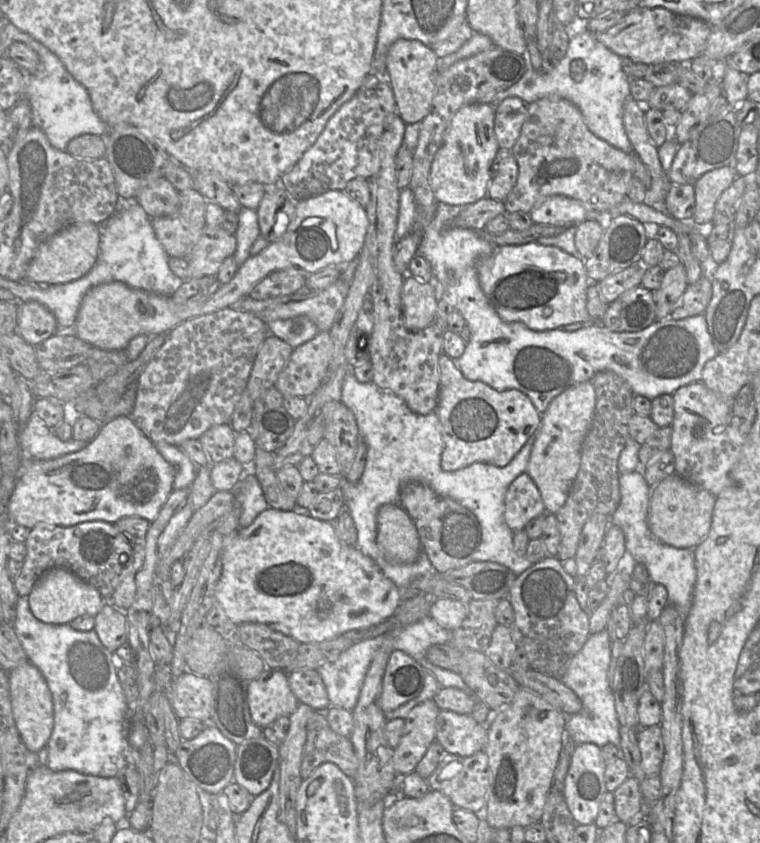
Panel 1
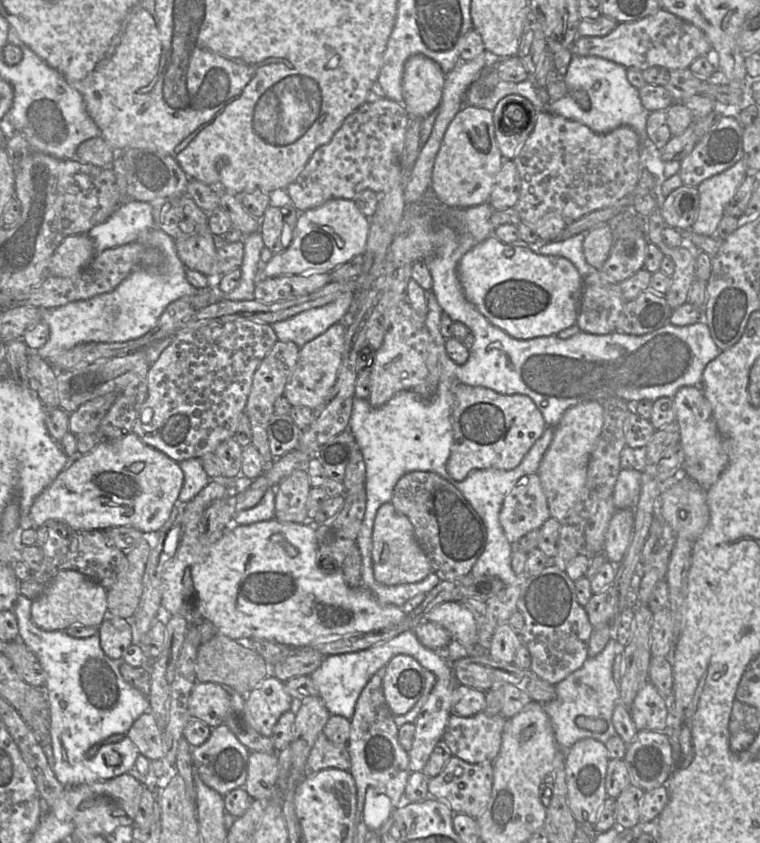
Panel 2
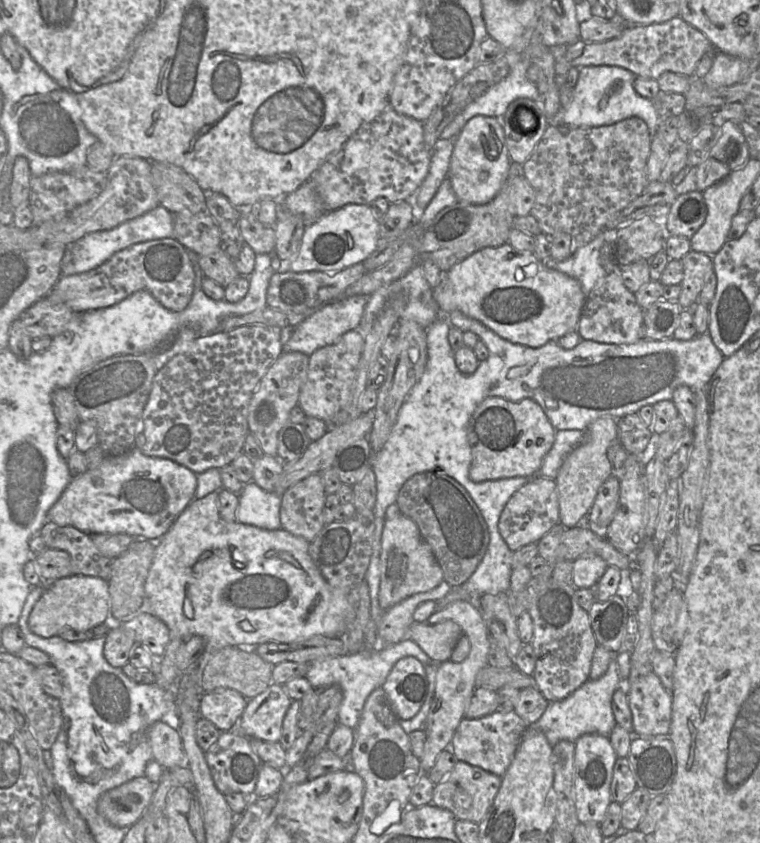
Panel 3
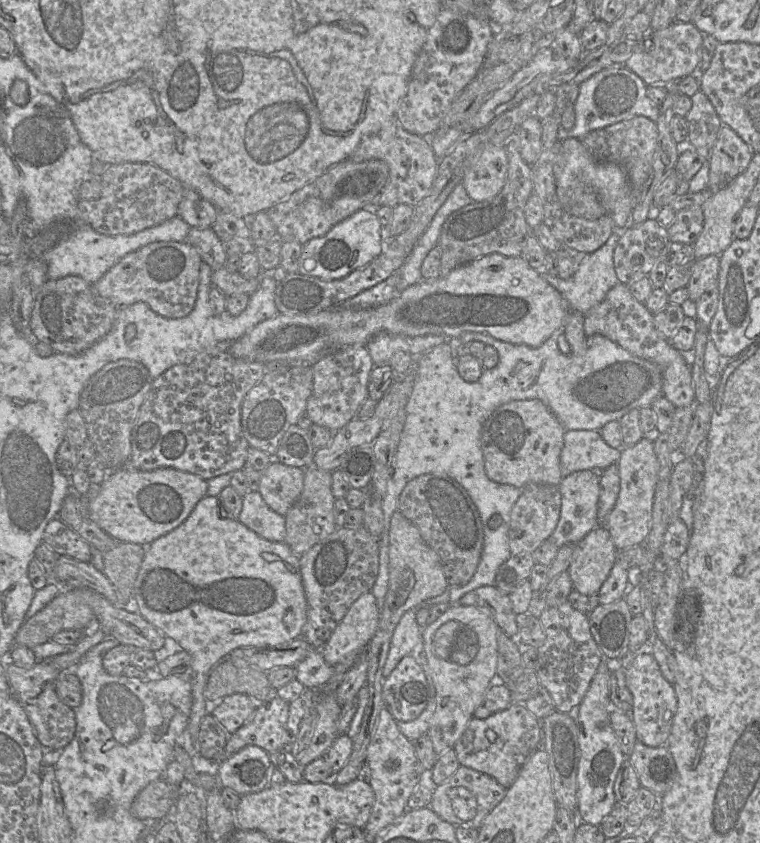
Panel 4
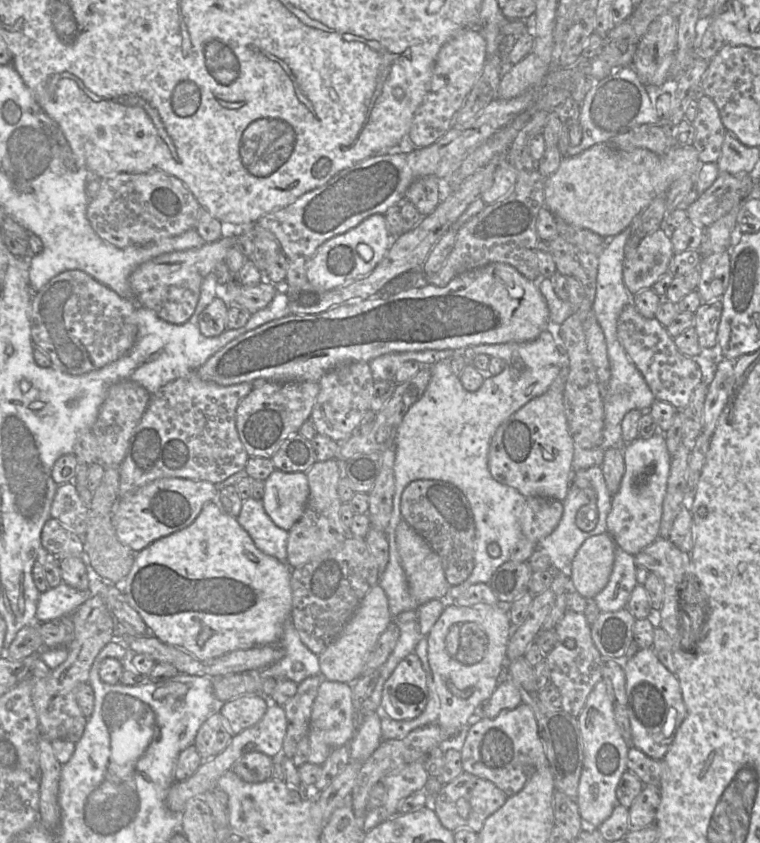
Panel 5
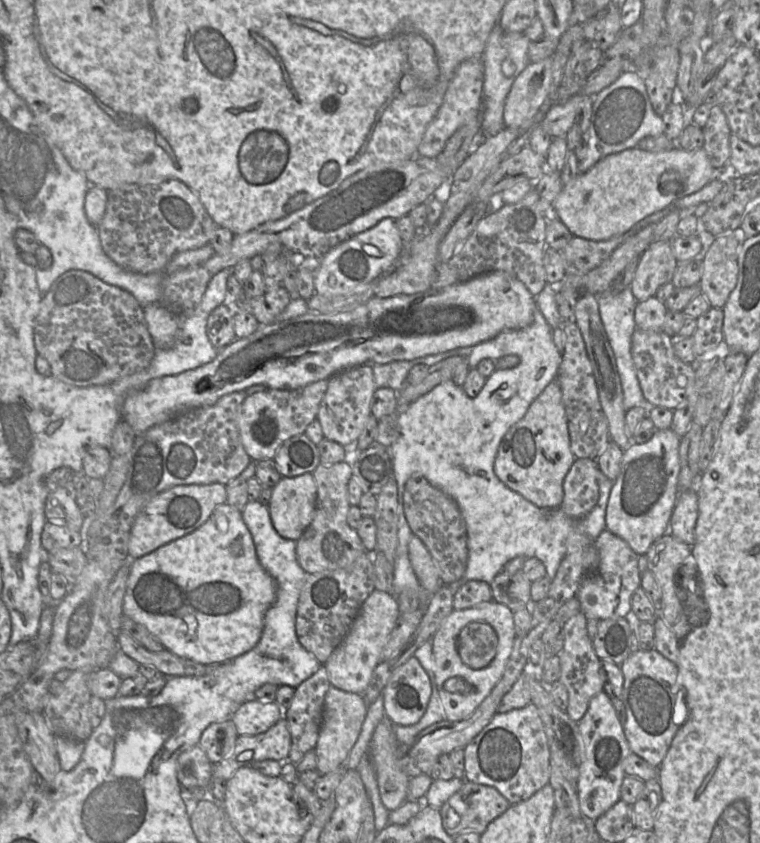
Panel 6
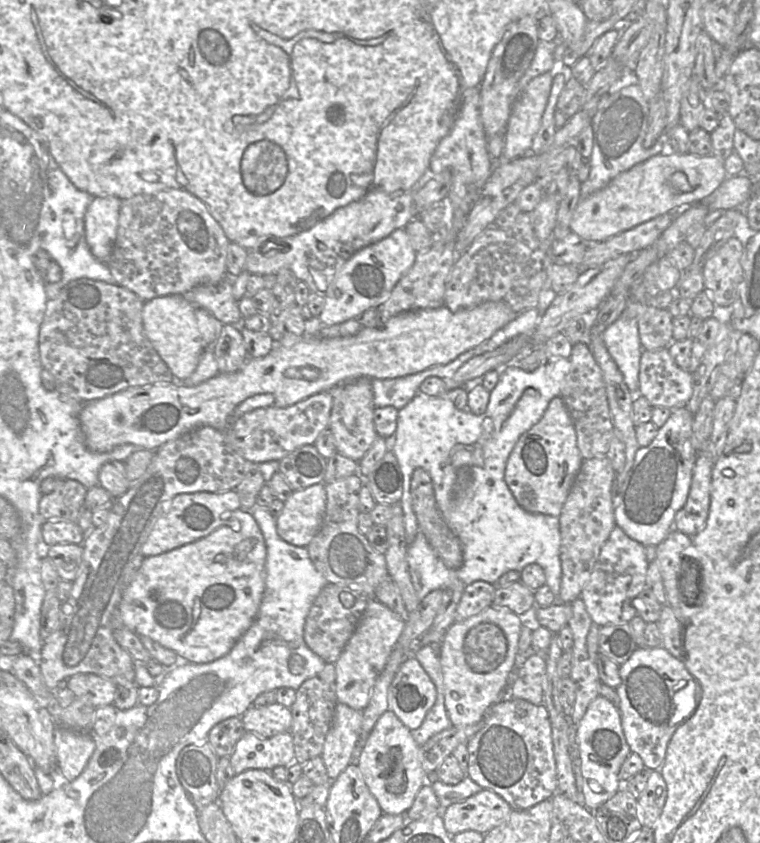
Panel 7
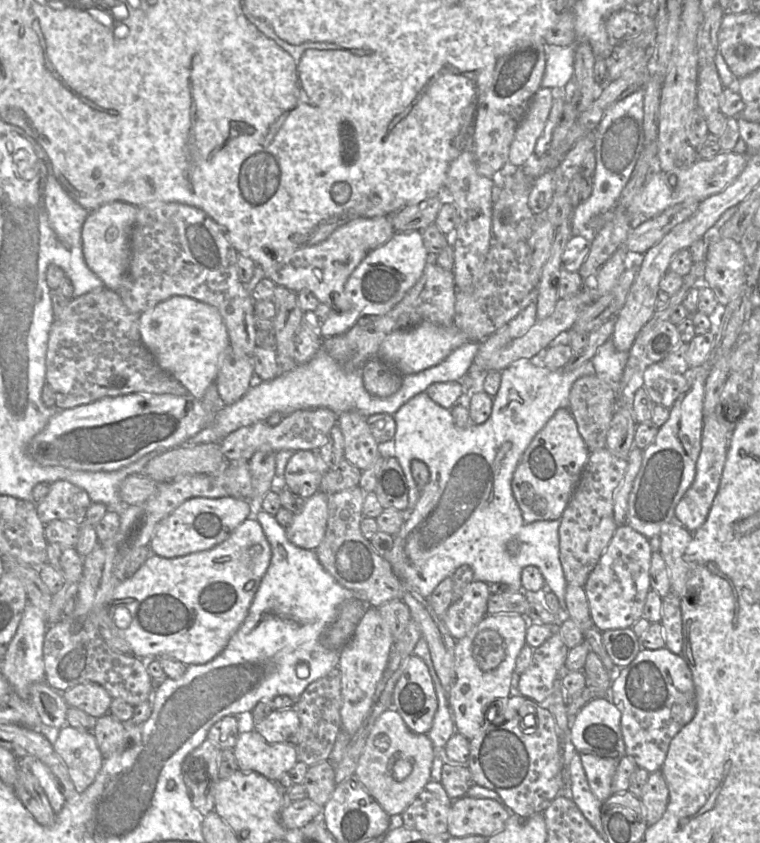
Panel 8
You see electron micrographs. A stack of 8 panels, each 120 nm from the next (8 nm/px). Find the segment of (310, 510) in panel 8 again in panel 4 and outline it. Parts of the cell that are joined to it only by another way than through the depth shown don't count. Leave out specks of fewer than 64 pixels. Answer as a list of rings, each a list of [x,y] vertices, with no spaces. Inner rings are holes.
[[[272,461],[261,472],[259,492],[273,511],[285,516],[303,490],[304,476],[303,468]]]

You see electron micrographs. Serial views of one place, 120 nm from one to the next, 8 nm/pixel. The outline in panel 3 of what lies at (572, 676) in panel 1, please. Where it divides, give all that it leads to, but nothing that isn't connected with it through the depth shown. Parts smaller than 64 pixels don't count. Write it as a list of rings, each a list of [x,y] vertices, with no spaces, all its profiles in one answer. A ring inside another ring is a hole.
[[[615,657],[609,663],[607,671],[597,680],[588,679],[568,697],[549,702],[542,716],[529,727],[539,729],[553,747],[560,740],[575,742],[584,734],[599,734],[609,737],[616,725],[612,712],[612,696],[615,690],[623,685],[618,673]]]

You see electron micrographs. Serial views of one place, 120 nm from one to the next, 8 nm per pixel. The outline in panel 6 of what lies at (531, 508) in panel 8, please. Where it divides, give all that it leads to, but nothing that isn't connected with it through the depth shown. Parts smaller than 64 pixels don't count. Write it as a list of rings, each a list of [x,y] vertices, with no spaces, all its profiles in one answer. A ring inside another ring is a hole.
[[[556,379],[551,381],[532,402],[525,416],[503,436],[494,461],[496,476],[511,490],[541,509],[561,508],[564,499],[563,482],[575,456],[570,449],[570,437],[562,392]]]

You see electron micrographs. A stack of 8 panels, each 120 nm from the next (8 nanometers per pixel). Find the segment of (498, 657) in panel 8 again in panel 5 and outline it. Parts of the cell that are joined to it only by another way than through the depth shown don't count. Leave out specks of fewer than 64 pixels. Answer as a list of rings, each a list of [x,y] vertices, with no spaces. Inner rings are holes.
[[[474,622],[460,625],[460,642],[455,659],[464,665],[480,662],[487,651],[488,637],[484,630]]]

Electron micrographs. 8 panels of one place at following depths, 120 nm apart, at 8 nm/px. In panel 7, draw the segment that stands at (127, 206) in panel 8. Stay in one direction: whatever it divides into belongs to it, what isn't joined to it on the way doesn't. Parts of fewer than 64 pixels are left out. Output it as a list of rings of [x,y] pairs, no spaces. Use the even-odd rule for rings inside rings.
[[[116,196],[94,197],[84,216],[85,238],[93,256],[109,262],[117,236],[121,199]]]

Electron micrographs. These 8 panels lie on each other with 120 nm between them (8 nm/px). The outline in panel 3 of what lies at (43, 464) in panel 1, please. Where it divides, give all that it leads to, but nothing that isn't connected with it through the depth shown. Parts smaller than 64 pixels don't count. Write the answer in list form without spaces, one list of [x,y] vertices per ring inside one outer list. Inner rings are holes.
[[[136,447],[119,456],[105,456],[100,465],[72,478],[47,514],[47,521],[72,526],[87,534],[127,534],[135,539],[164,536],[194,499],[197,474],[172,460],[149,457]]]

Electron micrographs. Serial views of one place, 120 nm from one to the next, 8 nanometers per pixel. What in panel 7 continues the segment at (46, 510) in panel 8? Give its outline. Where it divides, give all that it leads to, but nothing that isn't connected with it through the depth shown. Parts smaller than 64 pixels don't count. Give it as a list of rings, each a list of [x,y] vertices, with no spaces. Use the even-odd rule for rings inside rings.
[[[64,479],[53,492],[42,495],[39,512],[46,521],[66,520],[76,523],[86,492],[87,489],[78,481]]]

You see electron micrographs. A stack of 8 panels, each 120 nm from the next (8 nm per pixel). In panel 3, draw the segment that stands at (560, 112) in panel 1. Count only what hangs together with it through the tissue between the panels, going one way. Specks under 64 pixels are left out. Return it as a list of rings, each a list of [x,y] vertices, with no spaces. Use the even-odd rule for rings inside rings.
[[[630,117],[612,125],[593,128],[569,129],[567,127],[557,128],[555,126],[548,125],[532,155],[523,165],[521,165],[522,174],[535,192],[535,203],[530,215],[537,220],[542,233],[547,236],[553,236],[556,233],[562,232],[569,234],[572,238],[573,244],[576,247],[580,247],[593,241],[604,230],[612,228],[612,223],[615,222],[618,214],[632,201],[634,201],[647,185],[647,162],[651,150],[651,141],[652,136],[649,132],[647,124],[638,117]]]

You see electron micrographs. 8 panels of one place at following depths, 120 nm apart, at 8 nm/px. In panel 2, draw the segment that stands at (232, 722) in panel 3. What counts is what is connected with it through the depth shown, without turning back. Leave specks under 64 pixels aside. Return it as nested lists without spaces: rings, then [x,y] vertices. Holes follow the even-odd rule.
[[[197,682],[189,699],[191,719],[198,719],[214,728],[225,724],[230,707],[226,687],[215,682]]]

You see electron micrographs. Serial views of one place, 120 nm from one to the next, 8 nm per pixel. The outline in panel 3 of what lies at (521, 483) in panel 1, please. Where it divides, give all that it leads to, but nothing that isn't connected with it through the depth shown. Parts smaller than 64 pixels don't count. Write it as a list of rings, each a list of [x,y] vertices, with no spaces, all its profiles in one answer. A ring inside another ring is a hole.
[[[533,477],[508,500],[500,515],[498,528],[509,549],[514,552],[530,543],[537,543],[558,523],[560,523],[559,502],[555,480]]]

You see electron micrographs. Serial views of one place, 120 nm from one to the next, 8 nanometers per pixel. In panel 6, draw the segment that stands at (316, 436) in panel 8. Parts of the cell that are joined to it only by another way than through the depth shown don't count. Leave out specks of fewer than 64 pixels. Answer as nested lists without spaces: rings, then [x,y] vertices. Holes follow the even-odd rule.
[[[319,380],[295,390],[266,388],[244,400],[237,411],[236,422],[244,449],[252,461],[273,460],[285,441],[305,434],[307,426],[317,420],[327,383],[328,380]]]

